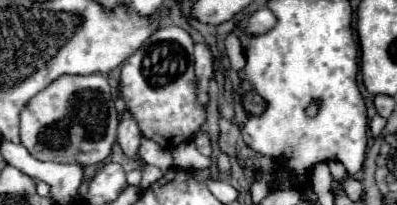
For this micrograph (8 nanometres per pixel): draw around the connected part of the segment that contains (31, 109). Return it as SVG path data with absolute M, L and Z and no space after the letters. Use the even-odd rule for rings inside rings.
M63 74L33 96L21 112L21 144L37 160L101 164L117 140L117 112L113 92L103 74Z

